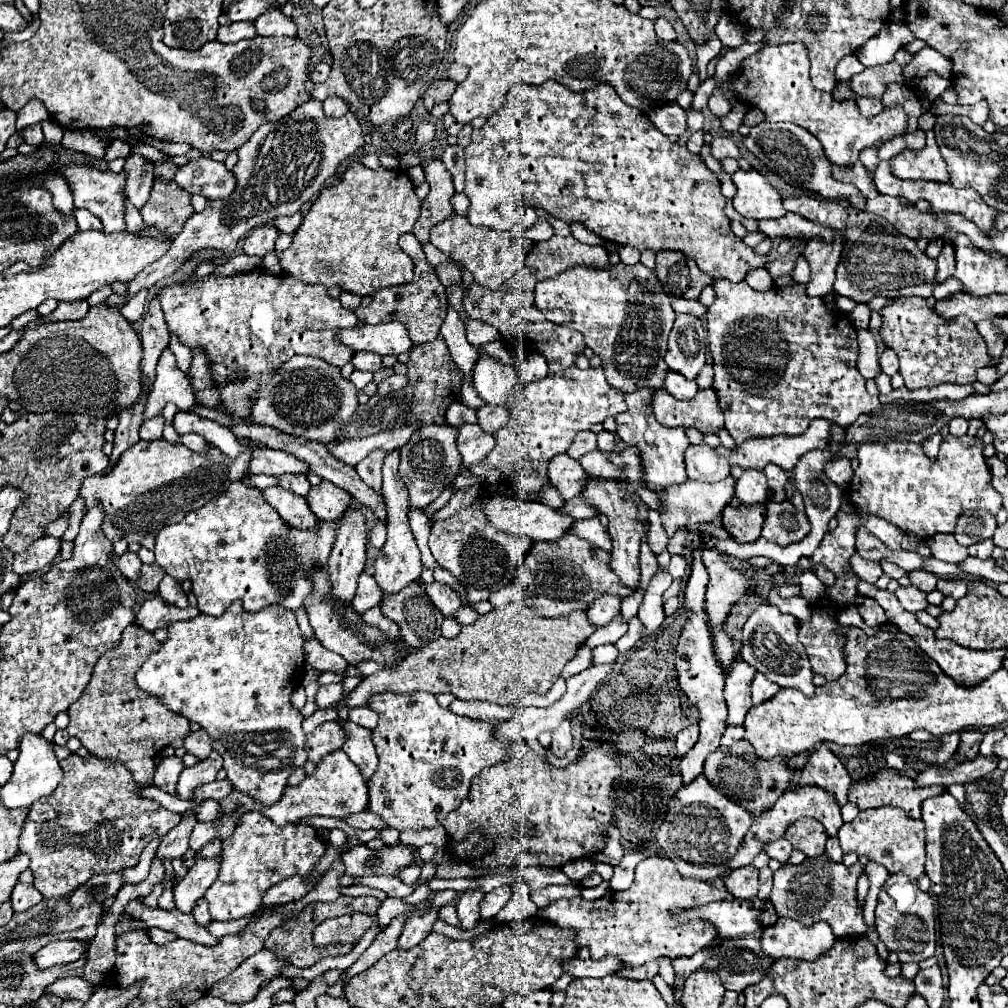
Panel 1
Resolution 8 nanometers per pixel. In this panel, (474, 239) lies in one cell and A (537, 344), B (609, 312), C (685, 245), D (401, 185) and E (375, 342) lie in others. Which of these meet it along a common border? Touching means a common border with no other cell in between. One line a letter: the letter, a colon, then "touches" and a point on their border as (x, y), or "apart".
A: touches (510, 276)
B: apart
C: touches (486, 226)
D: apart
E: apart

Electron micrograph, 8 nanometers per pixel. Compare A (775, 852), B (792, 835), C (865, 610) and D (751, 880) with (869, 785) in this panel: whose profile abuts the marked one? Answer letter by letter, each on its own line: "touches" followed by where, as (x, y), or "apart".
A: apart
B: apart
C: apart
D: apart

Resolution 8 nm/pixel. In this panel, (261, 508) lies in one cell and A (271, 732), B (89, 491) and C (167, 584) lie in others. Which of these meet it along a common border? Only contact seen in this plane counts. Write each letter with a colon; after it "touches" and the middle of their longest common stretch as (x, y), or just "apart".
A: touches (245, 609)
B: touches (199, 507)
C: touches (173, 577)

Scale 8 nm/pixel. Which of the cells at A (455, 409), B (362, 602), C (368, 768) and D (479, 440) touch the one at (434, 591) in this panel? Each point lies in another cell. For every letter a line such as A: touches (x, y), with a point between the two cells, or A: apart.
A: apart
B: apart
C: apart
D: apart

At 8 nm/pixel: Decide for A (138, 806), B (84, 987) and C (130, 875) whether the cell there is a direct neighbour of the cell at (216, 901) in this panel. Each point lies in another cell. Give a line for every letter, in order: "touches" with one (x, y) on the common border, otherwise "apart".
A: apart
B: apart
C: apart

